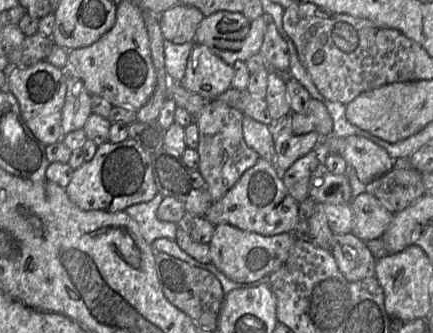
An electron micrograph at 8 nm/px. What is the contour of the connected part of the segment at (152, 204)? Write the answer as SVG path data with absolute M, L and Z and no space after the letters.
M157 193L150 201L131 205L124 210L138 223L140 232L149 245L158 238L176 238L178 224L157 217L157 209L163 199L164 196Z

